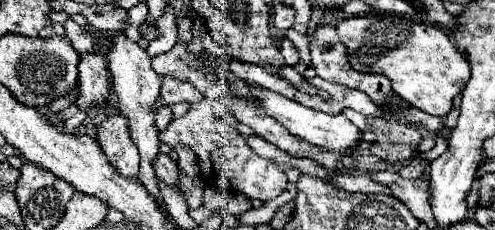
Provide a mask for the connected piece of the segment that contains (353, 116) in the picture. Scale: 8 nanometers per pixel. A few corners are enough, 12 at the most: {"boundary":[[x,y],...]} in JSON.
{"boundary":[[345,108],[343,114],[359,128],[365,130],[367,116]]}

